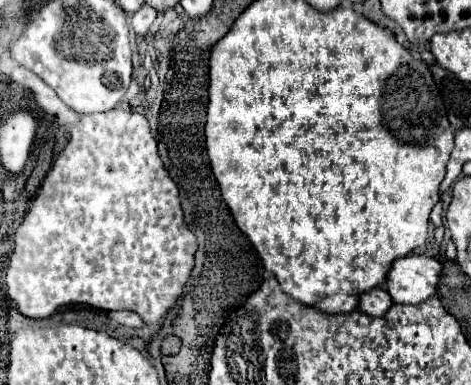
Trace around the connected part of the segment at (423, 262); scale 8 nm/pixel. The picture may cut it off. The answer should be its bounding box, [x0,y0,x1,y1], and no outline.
[387,255,443,305]

